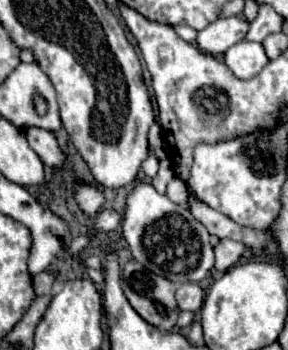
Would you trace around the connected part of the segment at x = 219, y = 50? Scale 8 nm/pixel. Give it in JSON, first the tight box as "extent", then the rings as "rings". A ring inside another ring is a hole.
{"extent":[196,18,248,56],"rings":[[[218,18],[216,22],[208,24],[196,36],[196,46],[204,50],[204,54],[222,56],[230,46],[240,42],[248,32],[248,22],[242,18]]]}

